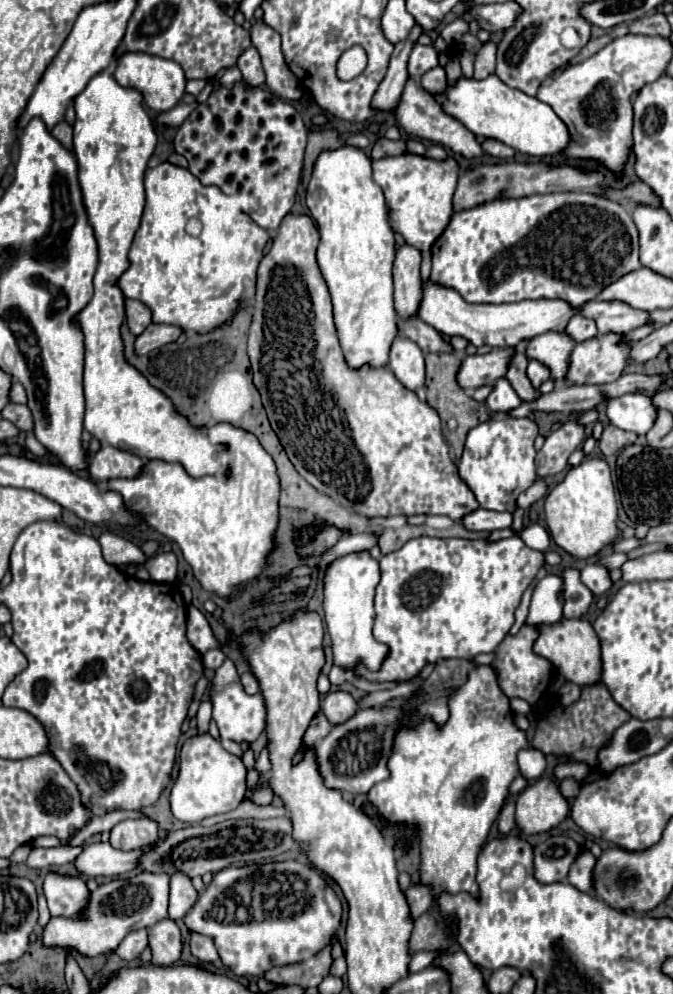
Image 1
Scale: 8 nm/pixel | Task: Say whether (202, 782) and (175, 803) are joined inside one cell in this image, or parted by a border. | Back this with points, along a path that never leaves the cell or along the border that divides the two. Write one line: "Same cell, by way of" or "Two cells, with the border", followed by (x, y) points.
Same cell, by way of (188, 787)

